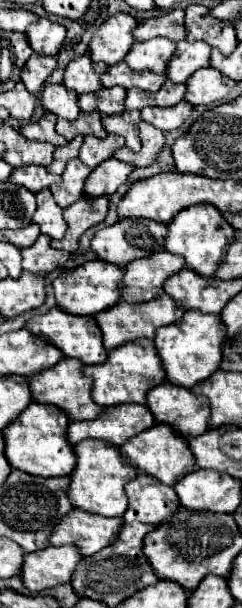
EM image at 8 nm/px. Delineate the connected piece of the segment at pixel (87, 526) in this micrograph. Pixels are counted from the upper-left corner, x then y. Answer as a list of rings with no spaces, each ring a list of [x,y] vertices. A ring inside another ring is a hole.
[[[74,508],[64,516],[64,520],[56,526],[56,532],[50,536],[52,546],[74,544],[82,550],[84,556],[92,556],[100,548],[106,548],[116,540],[122,528],[122,518],[106,518],[100,514],[92,514],[80,508]]]

